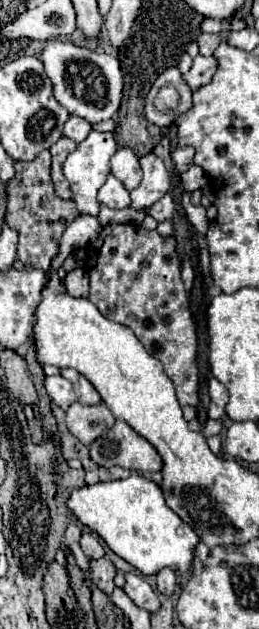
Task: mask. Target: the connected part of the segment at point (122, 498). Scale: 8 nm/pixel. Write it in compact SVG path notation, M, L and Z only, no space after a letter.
M130 475L126 479L84 485L72 491L66 507L76 521L98 533L116 555L140 573L154 575L162 567L190 569L198 535L164 503L162 491L154 481L142 475Z

